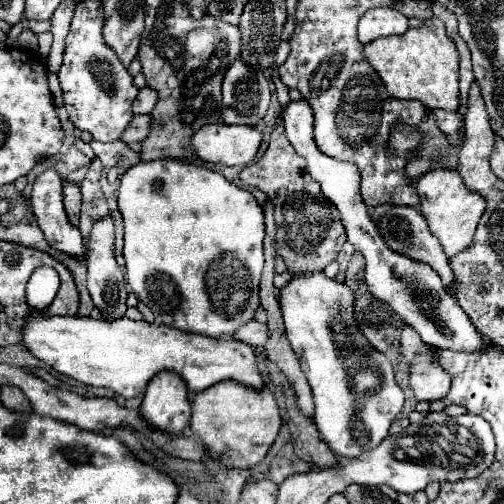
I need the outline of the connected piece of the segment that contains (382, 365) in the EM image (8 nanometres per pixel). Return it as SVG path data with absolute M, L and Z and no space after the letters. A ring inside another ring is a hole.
M323 272L293 276L291 282L281 288L279 304L287 340L313 390L313 422L321 440L339 458L355 458L365 452L363 446L379 446L403 408L403 390L395 382L391 362L377 352L355 326L351 290L333 278L325 278ZM373 376L379 376L377 386L371 384Z

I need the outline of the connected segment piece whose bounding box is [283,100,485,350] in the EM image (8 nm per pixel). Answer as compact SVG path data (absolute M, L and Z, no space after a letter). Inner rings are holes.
M305 100L289 102L283 108L283 120L285 120L285 134L295 148L295 152L307 162L307 170L313 180L319 182L323 196L339 210L341 224L347 230L347 242L363 254L365 258L365 282L369 286L369 292L381 300L387 302L401 320L405 320L411 328L415 328L425 344L431 344L435 348L451 348L451 350L479 350L485 348L485 342L481 334L471 324L465 310L459 306L455 296L447 292L447 288L441 282L441 276L437 272L419 260L413 260L409 256L403 256L395 250L391 250L385 240L381 238L375 222L367 214L367 206L359 192L359 170L351 162L331 160L329 156L323 156L319 148L315 148L313 140L313 116L311 108Z

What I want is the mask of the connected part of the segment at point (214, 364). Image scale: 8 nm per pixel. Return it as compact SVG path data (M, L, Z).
M29 316L27 318L27 326L25 326L25 334L23 334L23 344L31 350L33 356L37 356L39 360L47 362L49 366L53 366L57 372L67 374L83 384L89 386L101 386L101 388L109 388L115 394L123 396L123 398L135 398L139 396L147 384L153 380L153 376L161 374L161 372L175 372L183 378L183 382L187 384L187 390L191 392L203 392L209 386L223 382L223 380L233 380L239 384L245 384L253 390L261 390L265 376L259 368L259 360L257 360L256 346L267 344L269 340L269 328L267 324L261 324L257 320L251 320L247 324L243 324L243 328L239 328L239 332L235 332L235 338L211 338L205 334L191 334L191 332L183 332L177 328L167 328L163 324L147 324L145 320L129 320L129 318L119 318L113 322L101 320L101 318L75 318L75 316Z

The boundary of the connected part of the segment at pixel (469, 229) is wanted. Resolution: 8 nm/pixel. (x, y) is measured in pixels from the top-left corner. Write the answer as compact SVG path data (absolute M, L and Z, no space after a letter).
M449 168L429 170L415 182L415 190L419 194L419 212L427 220L431 234L441 242L443 252L451 258L457 252L465 250L473 240L479 216L485 208L485 200L479 194L469 192L461 176Z

